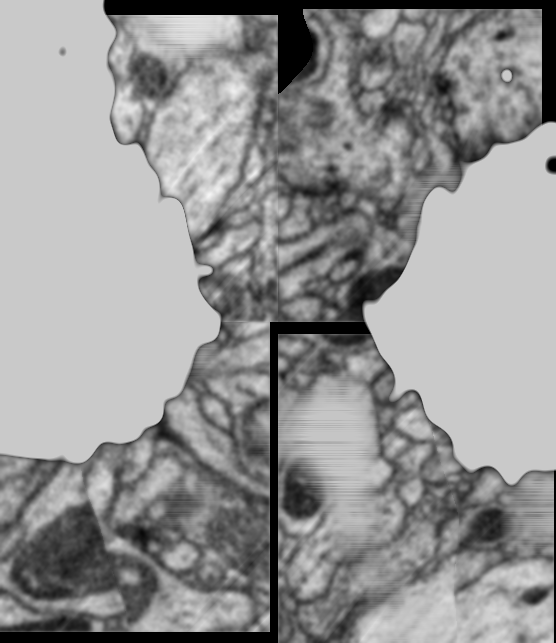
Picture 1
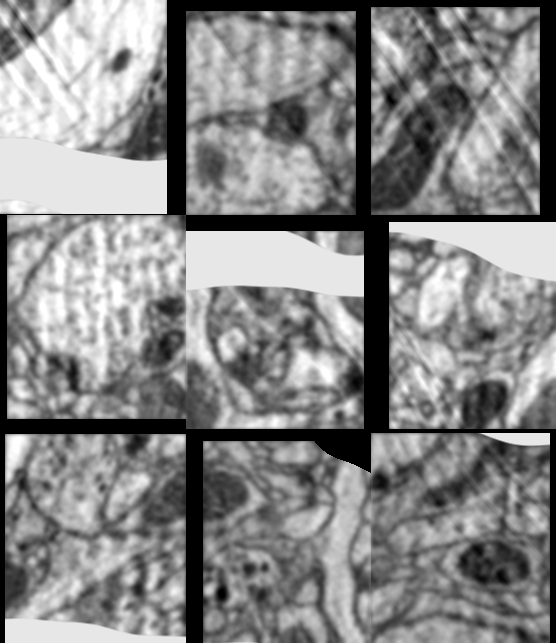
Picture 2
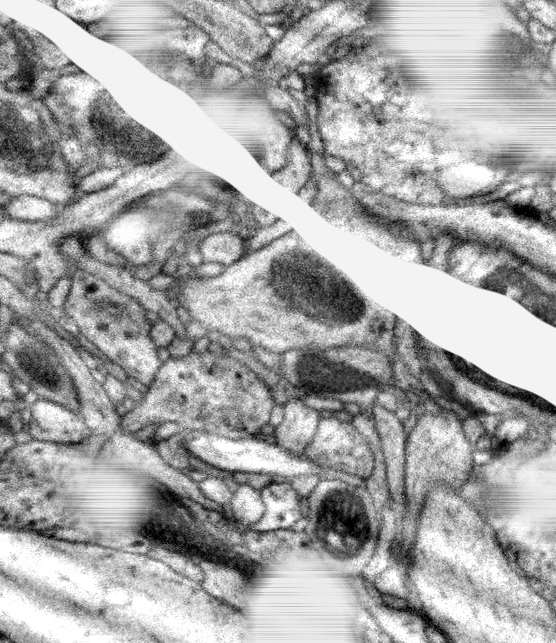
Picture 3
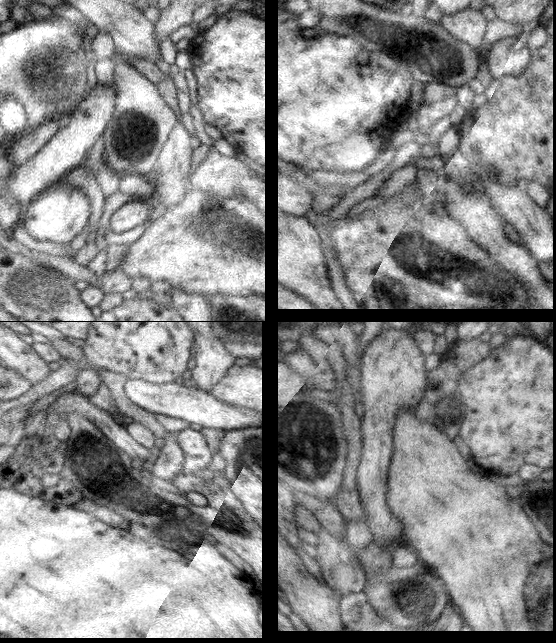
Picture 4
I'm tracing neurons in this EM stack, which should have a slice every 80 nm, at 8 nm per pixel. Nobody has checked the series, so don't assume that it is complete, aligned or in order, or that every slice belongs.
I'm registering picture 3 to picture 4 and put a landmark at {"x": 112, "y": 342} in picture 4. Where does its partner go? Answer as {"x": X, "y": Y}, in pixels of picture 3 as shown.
{"x": 184, "y": 395}

